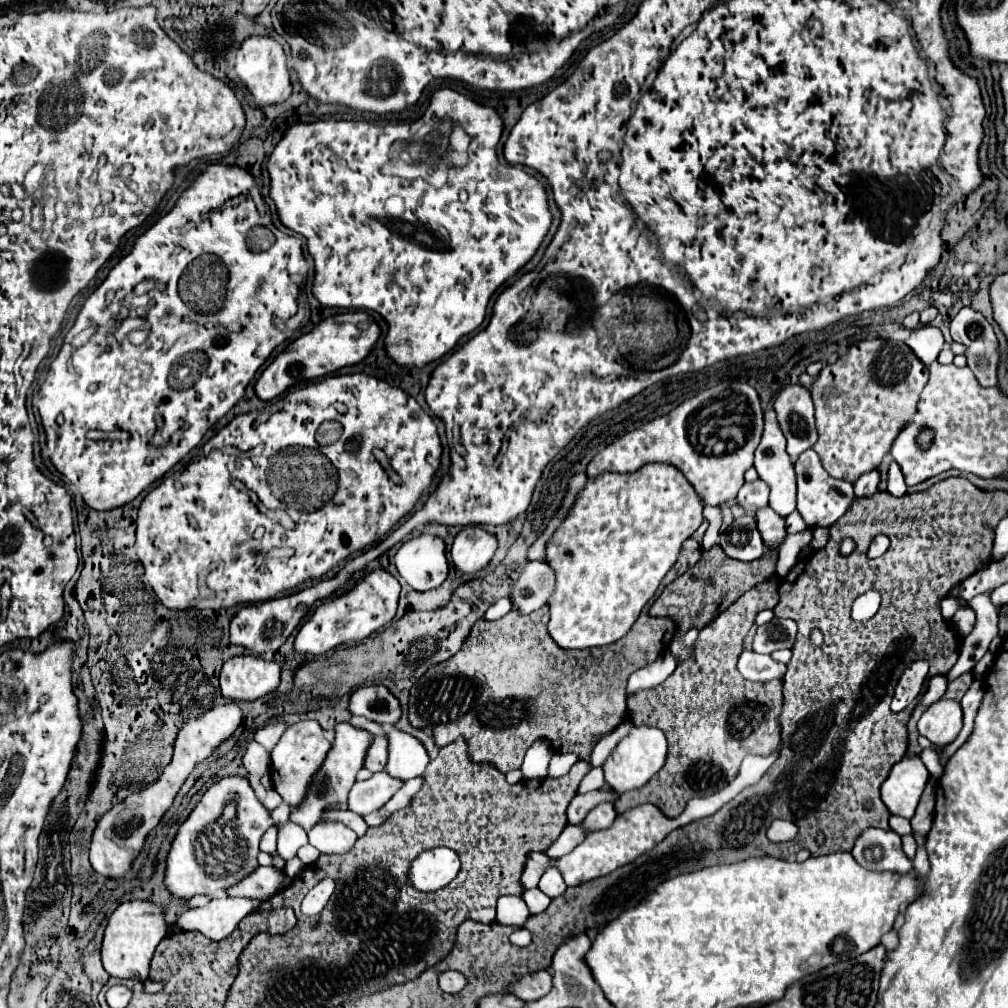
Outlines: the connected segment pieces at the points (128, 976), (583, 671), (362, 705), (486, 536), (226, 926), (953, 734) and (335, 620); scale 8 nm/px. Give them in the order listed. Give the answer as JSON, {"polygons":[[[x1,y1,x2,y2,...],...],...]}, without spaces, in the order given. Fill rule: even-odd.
{"polygons":[[[123,902,111,914,109,924,105,928,101,958,103,966,111,976,125,978,125,980,141,980,143,984,149,982,149,966,155,954,157,944,167,936,167,924,163,918,163,910,153,902]],[[543,606,543,608,539,608,539,610,535,610,535,612,531,612,531,614,519,614,517,610,511,610,507,616,503,616,503,618,499,618,499,620,493,620,493,622,489,622,489,620,479,620,475,626,473,626,473,630,471,630,471,634,467,636,467,640,463,642,463,646,461,646,461,650,455,654,455,656,451,656,447,662,443,662,443,664,437,664,437,666,431,666,429,668,429,672,427,674,423,674,415,684,413,684,413,688,411,688,411,698,409,698,409,720,411,720,411,724,413,726,417,726,417,728,431,728,433,730,433,736,435,736,435,744,441,744,441,746,447,746,449,742,453,742,453,740,457,740,457,738,465,738,465,742,469,744,469,752,471,752,471,760,475,760,475,762,489,762,489,764,495,764,501,772,509,772,509,770,515,770,515,768,519,768,521,766,521,760,523,760,523,754,527,752,527,748,535,742,535,740,539,740,539,738,545,738,545,740,549,740,551,744,553,744,553,748,555,748,555,752,561,752,561,754,569,754,569,752,573,752,573,754,577,754,581,760,589,760,589,756,591,756,591,750,593,750,593,746,603,738,603,736,607,736,607,734,611,734,621,722,623,722,623,706,625,706,625,684,627,684,627,678,635,672,635,670,639,670,639,668,643,668,643,666,647,666,647,664,651,664,651,662,655,662,667,648,669,648,669,642,671,642,671,638,673,638,673,634,675,634,675,620,673,618,669,618,669,616,651,616,649,614,649,608,645,608,643,612,641,612,641,616,639,616,639,620,633,624,633,628,631,628,631,632,627,632,627,636,623,636,623,640,617,640,615,644,607,644,607,648,583,648,583,650,563,650,563,648,559,648,557,644,555,644,555,640,549,636,549,632,547,632,547,622,549,622,549,606]],[[383,684,359,688,349,702,349,710,379,724,395,724,401,718,399,700]],[[467,526,455,536,451,558,461,572,475,574,491,562,495,550,497,550,497,538,491,532,479,526]],[[221,896,221,898,213,898,207,906,189,908,177,918,175,924,181,930,203,932,211,940,223,940,255,908,257,908,255,900]],[[939,700,931,704,919,718,919,734,927,736,935,746,951,744,963,728,963,712,957,700]],[[385,570,371,572,365,580,357,582,347,594,321,604,313,612,313,616,301,626,299,634,295,636,295,650,299,654,321,656,339,644,351,644,369,638,373,632,377,632,379,628,383,628,393,620,397,612,399,592,401,584,389,572]]]}

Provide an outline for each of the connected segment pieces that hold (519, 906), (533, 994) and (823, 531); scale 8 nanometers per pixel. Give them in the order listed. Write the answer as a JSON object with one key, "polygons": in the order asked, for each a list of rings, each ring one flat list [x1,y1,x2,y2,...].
{"polygons":[[[501,896,497,900,497,922,507,926,523,926,527,916,531,914,519,896]],[[543,970,535,972,535,976,527,976,527,980,519,980,519,984,515,984,515,996,525,1002,533,1002,549,994,551,988,553,988,553,976,549,970]],[[815,527,813,529,813,538,811,540,811,546,813,546,813,548,823,548,823,546,827,544,829,537,829,528]]]}

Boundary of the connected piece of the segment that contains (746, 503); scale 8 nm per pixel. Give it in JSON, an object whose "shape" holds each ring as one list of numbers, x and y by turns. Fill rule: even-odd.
{"shape":[[763,480,745,484,737,494,737,504,745,512,757,512,757,510,769,506,769,488,765,486]]}

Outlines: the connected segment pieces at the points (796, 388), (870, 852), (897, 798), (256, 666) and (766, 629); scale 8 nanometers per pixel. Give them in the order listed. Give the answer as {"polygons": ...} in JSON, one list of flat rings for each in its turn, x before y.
{"polygons":[[[801,384,785,386,775,398,775,412,787,438,787,452,791,458,797,458,817,442,815,408,807,388]],[[869,828,859,836,851,854,871,872,905,874,913,870,913,862,901,850,901,836,893,830]],[[905,754,881,784,881,800,891,814,913,818,929,772,917,754]],[[235,656,223,664,219,682,229,702,253,702,279,686,279,664,255,656]],[[773,618,771,622,767,622,767,626,757,628,753,650,759,654,773,654,775,650,793,648,795,636,797,636,797,624,793,620]]]}

